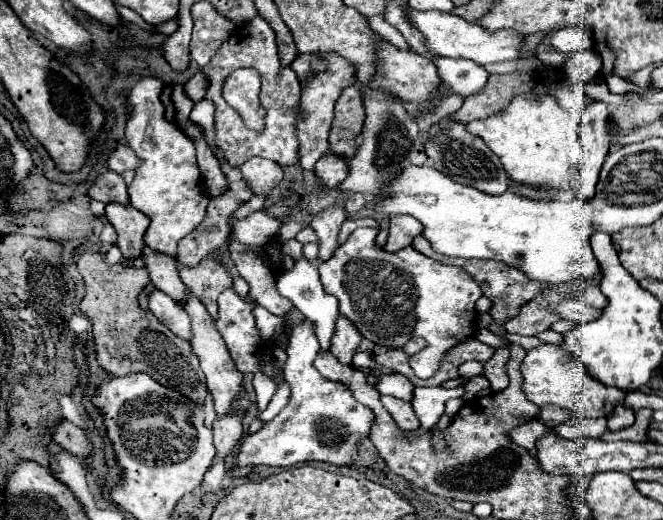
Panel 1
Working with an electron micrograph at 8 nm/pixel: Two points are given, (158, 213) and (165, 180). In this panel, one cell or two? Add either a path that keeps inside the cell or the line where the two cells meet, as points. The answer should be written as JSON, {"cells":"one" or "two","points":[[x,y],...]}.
{"cells":"one","points":[[154,198]]}

